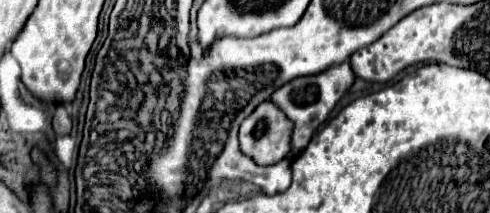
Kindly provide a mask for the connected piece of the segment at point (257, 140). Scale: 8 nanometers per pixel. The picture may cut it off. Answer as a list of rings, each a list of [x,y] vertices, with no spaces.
[[[266,100],[240,124],[240,150],[258,166],[276,164],[290,152],[290,132],[292,122]]]

